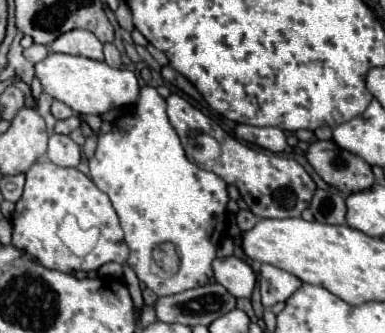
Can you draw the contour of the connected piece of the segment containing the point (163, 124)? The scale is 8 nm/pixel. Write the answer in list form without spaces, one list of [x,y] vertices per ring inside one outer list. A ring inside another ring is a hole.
[[[145,85],[133,111],[113,125],[113,131],[99,135],[97,151],[89,159],[89,171],[93,183],[109,195],[121,219],[125,243],[131,249],[127,263],[139,281],[159,297],[205,285],[213,277],[211,261],[215,259],[217,245],[227,233],[227,183],[185,157],[179,135],[165,113],[165,99],[155,87]],[[163,241],[173,241],[181,255],[179,273],[171,279],[159,279],[149,271],[151,251]]]

